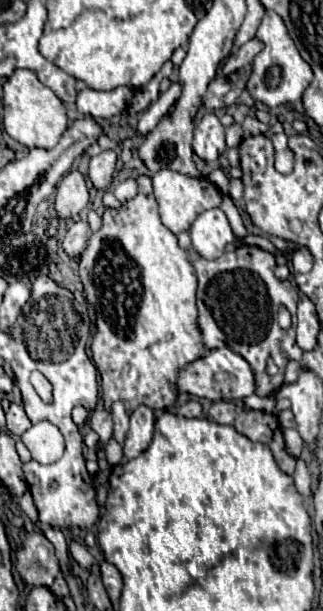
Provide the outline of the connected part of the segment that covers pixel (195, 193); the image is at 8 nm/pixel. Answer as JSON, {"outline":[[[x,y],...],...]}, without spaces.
{"outline":[[[166,168],[166,170],[156,172],[152,176],[152,182],[154,182],[154,196],[156,196],[156,202],[160,206],[162,224],[172,234],[188,230],[198,214],[220,206],[222,196],[220,196],[218,188],[212,182],[208,182],[206,178],[190,178],[190,176],[184,176],[184,174],[178,174],[178,172],[172,172]]]}

